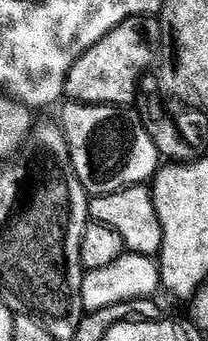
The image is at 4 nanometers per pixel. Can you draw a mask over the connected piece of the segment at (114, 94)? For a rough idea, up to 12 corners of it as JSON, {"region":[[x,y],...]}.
{"region":[[137,21],[121,22],[72,64],[65,97],[125,106],[150,66]]}

